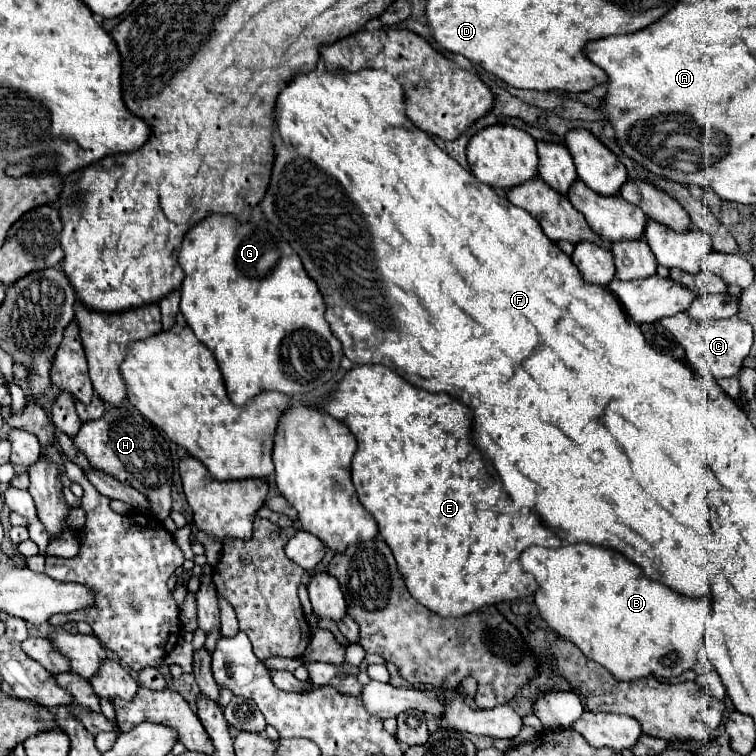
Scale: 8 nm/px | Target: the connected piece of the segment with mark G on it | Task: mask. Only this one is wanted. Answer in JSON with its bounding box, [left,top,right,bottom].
[179,215,343,405]

